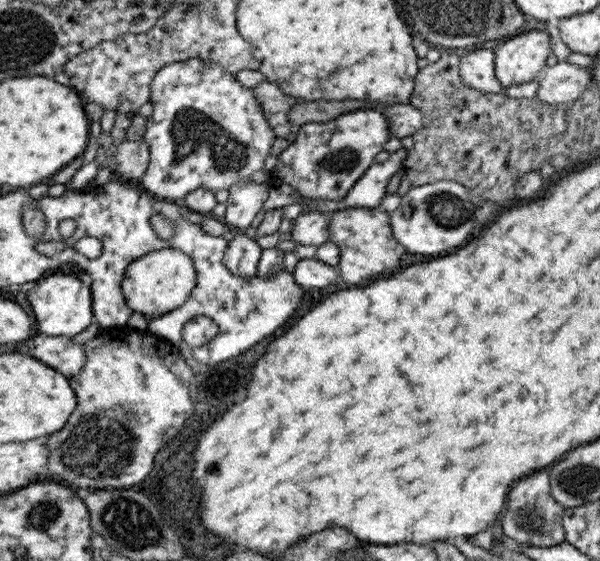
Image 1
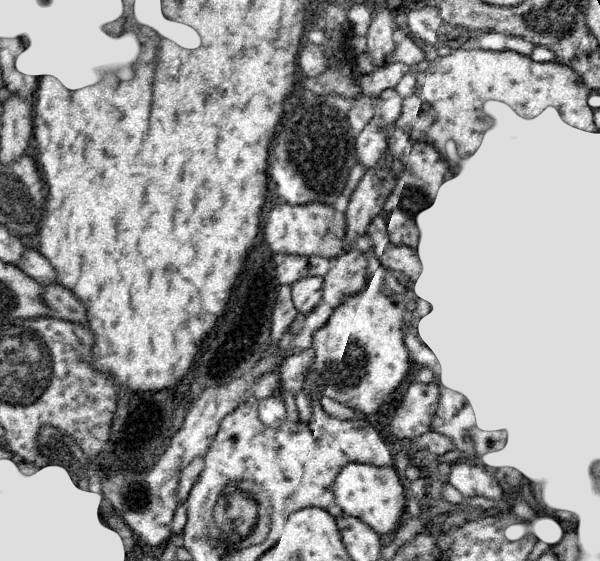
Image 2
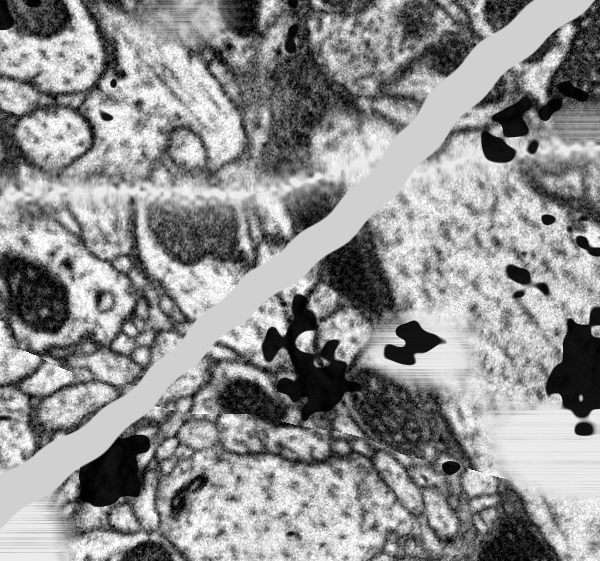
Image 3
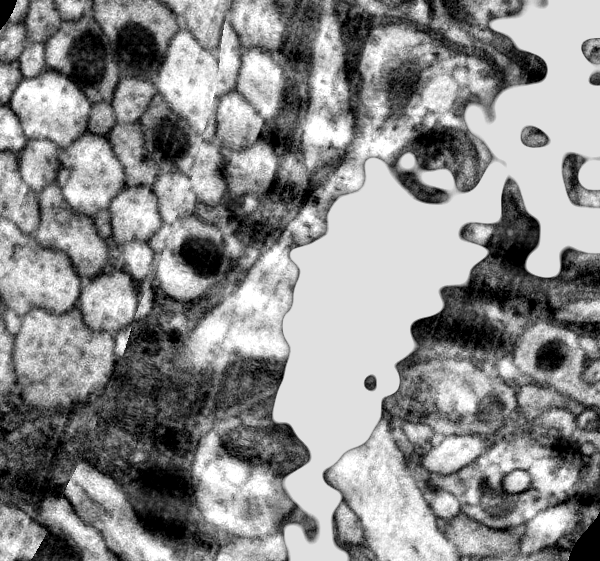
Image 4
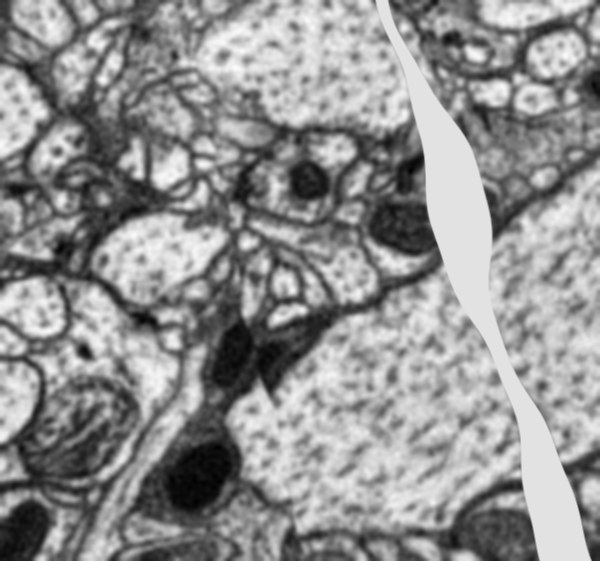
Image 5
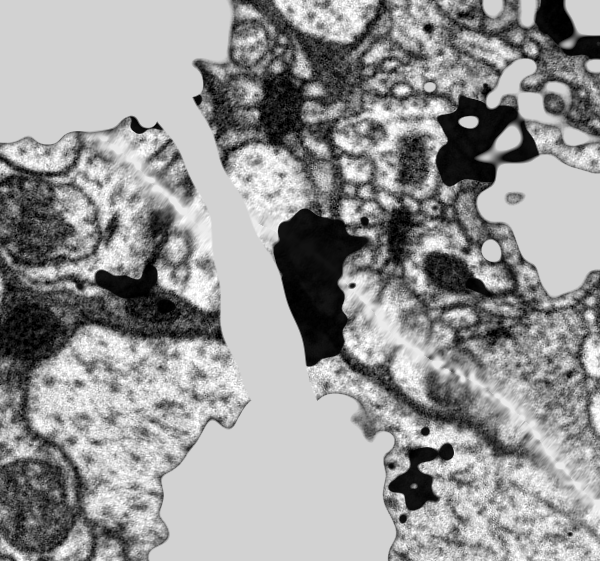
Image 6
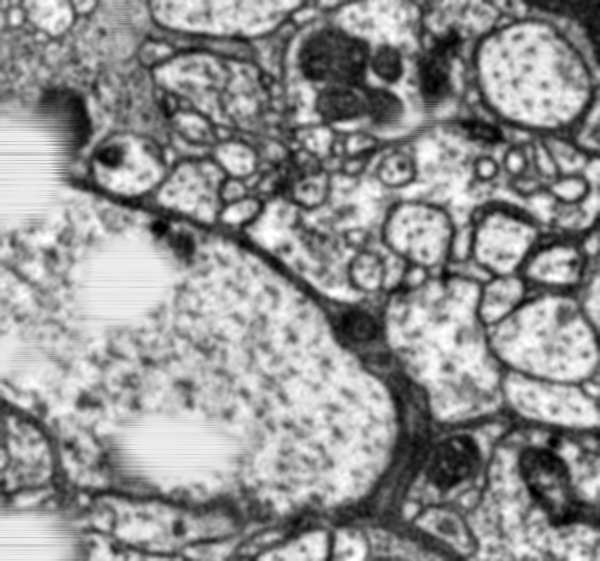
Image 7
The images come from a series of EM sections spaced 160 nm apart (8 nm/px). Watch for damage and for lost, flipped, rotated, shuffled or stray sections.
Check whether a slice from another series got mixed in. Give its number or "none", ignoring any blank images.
4

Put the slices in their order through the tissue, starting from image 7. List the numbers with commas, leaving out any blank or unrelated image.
7, 1, 6, 5, 2, 3

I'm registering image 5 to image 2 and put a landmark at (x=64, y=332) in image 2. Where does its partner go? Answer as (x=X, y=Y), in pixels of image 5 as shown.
(x=339, y=534)

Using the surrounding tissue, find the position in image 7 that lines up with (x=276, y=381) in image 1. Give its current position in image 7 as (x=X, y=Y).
(x=288, y=323)

